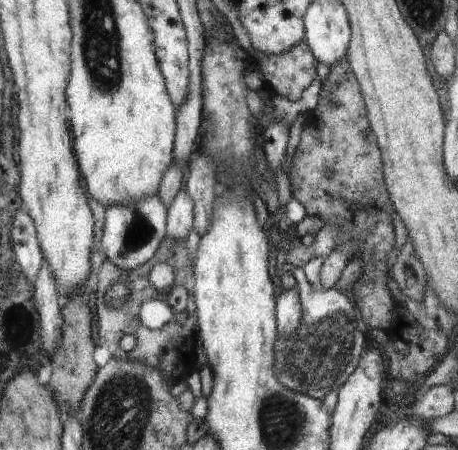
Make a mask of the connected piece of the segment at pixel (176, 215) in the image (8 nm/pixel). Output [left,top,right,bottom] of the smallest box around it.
[167,185,194,240]

